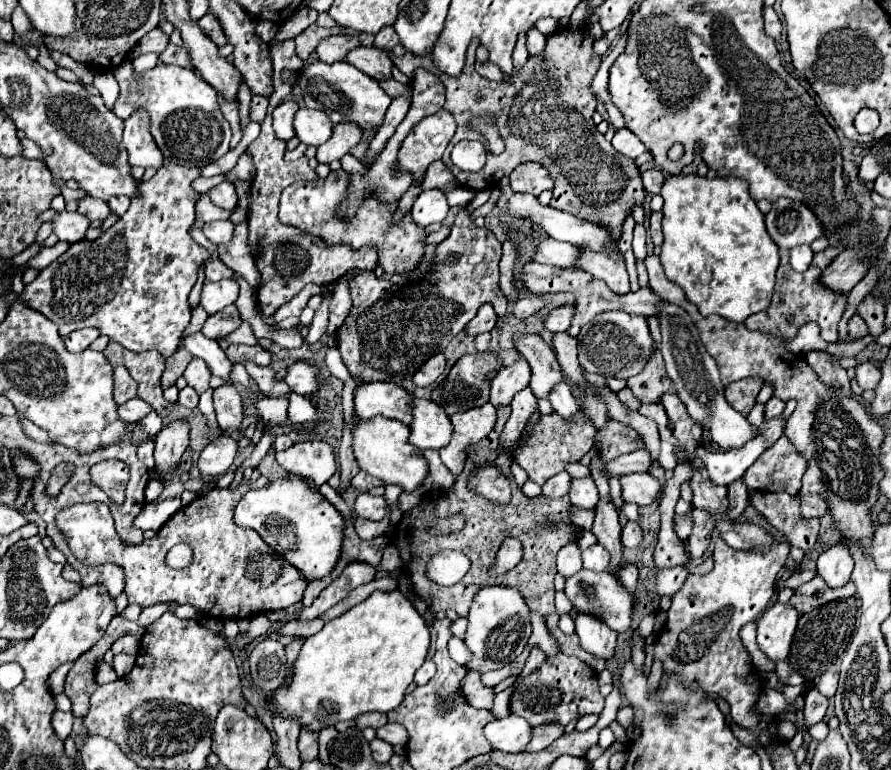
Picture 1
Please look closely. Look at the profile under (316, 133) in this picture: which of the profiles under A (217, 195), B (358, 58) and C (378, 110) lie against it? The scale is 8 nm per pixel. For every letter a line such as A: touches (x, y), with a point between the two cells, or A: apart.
A: apart
B: apart
C: touches (321, 110)

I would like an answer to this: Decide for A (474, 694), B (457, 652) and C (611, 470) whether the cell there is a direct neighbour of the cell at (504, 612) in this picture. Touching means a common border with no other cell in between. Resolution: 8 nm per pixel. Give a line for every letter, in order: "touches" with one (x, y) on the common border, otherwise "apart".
A: touches (475, 670)
B: touches (468, 650)
C: apart

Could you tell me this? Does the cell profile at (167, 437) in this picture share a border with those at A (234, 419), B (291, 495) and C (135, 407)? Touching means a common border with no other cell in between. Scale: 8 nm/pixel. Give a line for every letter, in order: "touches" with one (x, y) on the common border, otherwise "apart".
A: apart
B: apart
C: apart

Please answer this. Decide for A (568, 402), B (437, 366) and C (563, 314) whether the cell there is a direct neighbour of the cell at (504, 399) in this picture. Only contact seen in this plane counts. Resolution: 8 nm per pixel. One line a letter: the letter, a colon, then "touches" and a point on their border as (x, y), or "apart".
A: apart
B: apart
C: apart

